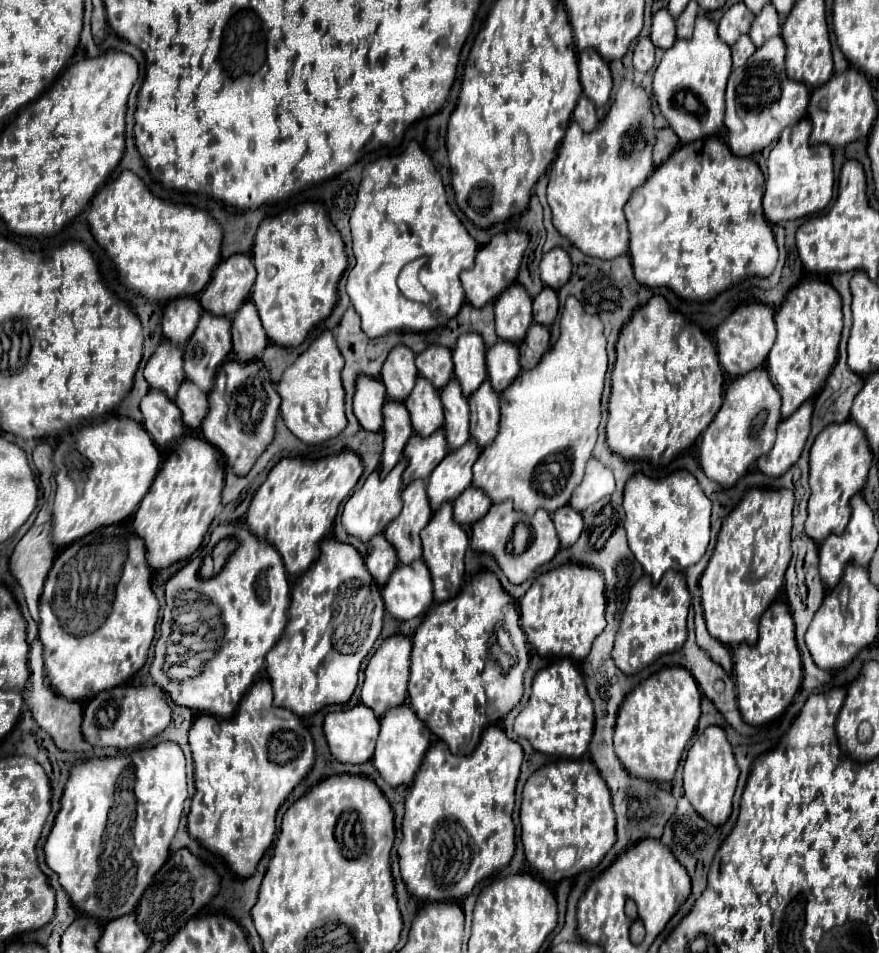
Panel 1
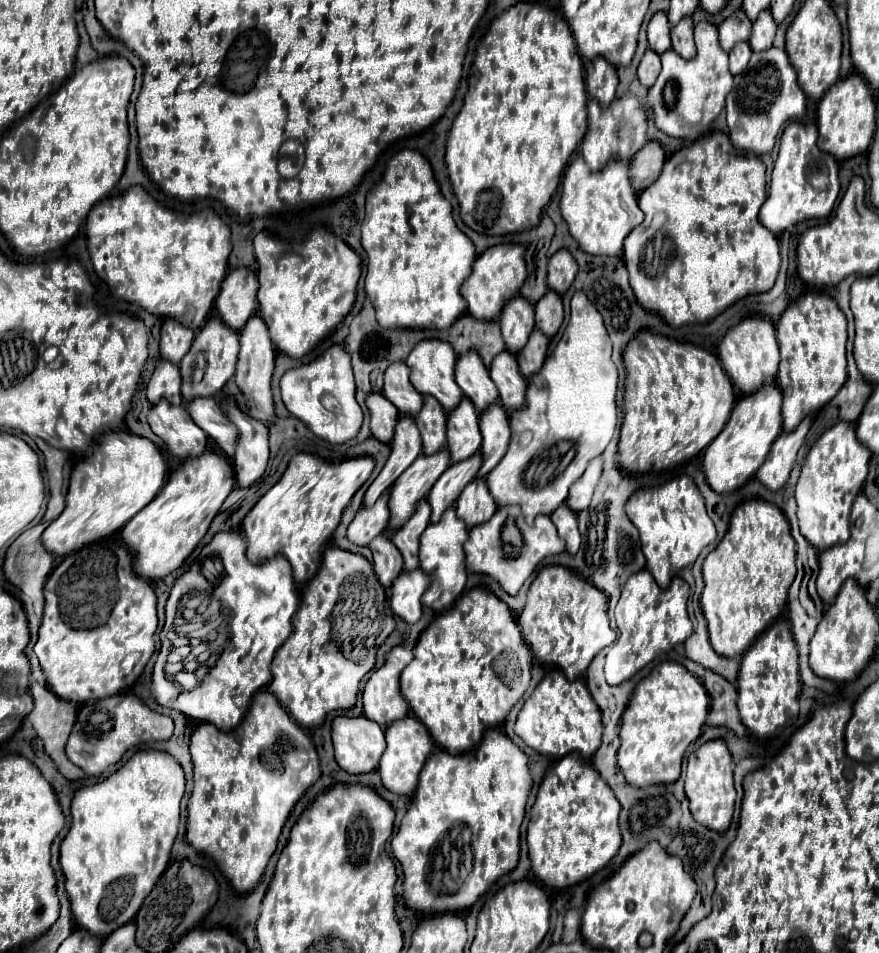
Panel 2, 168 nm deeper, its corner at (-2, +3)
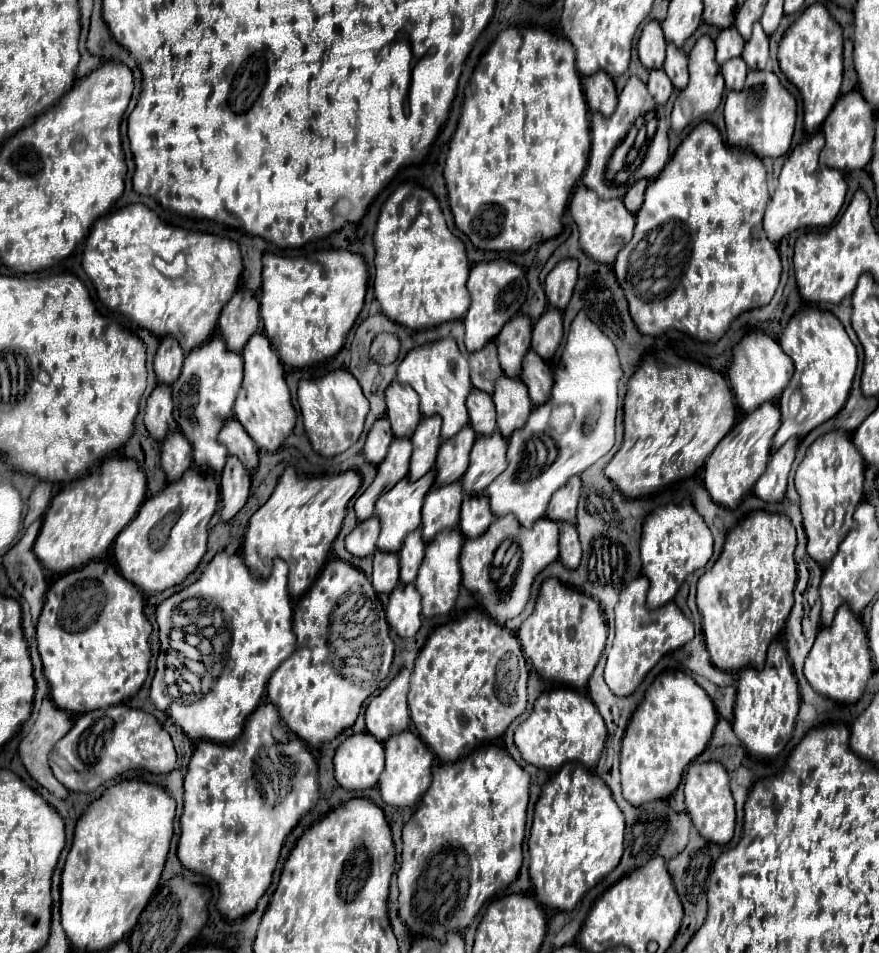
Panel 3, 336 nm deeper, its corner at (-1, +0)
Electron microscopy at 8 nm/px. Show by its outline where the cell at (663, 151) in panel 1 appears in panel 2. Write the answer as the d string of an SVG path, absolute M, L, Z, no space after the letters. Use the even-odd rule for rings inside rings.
M651 141L639 155L631 161L629 179L635 191L643 191L649 187L661 173L665 163L665 151L657 141Z

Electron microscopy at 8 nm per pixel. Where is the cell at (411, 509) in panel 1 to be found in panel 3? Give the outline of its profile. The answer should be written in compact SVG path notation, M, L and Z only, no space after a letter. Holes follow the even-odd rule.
M420 528L414 530L412 534L408 534L402 550L398 552L400 582L404 582L404 584L414 582L414 578L418 574L418 568L420 568L420 562L424 558L424 548L426 548L426 542L420 542Z

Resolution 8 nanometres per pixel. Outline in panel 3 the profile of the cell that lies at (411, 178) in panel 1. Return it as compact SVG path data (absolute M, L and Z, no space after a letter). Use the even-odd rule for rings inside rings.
M408 180L388 196L388 200L382 204L380 214L378 214L376 232L374 232L374 248L376 248L374 294L382 306L382 312L392 322L406 326L410 330L422 330L422 328L432 328L444 322L464 318L470 306L470 298L466 292L466 280L470 272L466 246L446 226L438 200L434 198L430 190Z

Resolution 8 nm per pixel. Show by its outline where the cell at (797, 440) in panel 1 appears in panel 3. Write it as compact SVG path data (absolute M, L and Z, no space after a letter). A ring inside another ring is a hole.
M790 438L784 446L780 446L780 450L776 450L772 454L766 472L760 476L760 482L756 482L756 486L754 486L754 494L758 488L758 498L762 498L766 502L780 502L784 498L788 474L790 474L792 462L794 462L798 442L800 442L800 438Z

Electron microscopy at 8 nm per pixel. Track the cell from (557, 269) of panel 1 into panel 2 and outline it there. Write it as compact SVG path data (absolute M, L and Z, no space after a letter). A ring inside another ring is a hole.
M559 249L549 259L549 273L547 273L549 289L563 295L571 287L575 275L577 275L577 261L567 249Z

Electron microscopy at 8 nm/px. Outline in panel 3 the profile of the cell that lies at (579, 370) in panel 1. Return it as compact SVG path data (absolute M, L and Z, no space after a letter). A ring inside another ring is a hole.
M578 314L570 326L566 346L562 356L566 356L566 364L558 364L554 370L554 388L552 396L544 406L534 406L528 422L516 430L508 440L508 468L486 488L486 496L490 496L490 508L494 516L514 514L518 522L530 528L538 518L546 514L548 502L552 494L564 486L570 476L582 474L594 462L598 462L610 448L616 438L616 412L618 412L618 388L622 380L622 366L618 362L616 348L612 340L596 328L586 314ZM554 406L576 406L576 434L574 436L558 436L558 458L556 462L542 472L518 472L522 454L526 446L542 436L554 436L554 430L548 424L550 412Z

